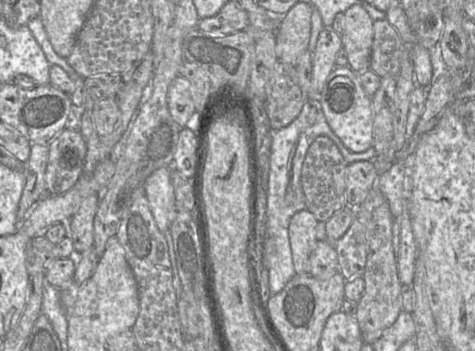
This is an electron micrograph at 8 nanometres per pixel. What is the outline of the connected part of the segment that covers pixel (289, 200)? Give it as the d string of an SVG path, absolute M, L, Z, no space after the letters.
M314 99L306 100L299 116L292 123L273 132L266 206L267 238L271 239L274 245L274 261L268 270L269 290L272 295L281 292L296 275L288 228L293 215L307 209L302 189L301 170L310 145L320 136L328 137L337 146L348 164L357 161L373 161L376 157L373 147L362 153L353 153L347 149L327 123L320 101Z

